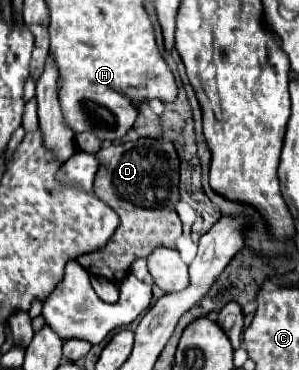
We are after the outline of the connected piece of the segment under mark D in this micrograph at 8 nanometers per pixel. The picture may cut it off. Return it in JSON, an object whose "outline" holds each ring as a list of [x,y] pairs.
{"outline":[[[145,138],[117,146],[113,144],[109,148],[101,148],[95,156],[101,162],[95,178],[95,196],[117,212],[121,226],[117,226],[117,232],[109,238],[105,248],[87,252],[81,256],[79,264],[91,276],[121,282],[127,276],[133,260],[147,258],[159,246],[175,248],[177,238],[181,236],[181,220],[175,212],[175,204],[179,200],[181,160],[175,144],[163,138]]]}

